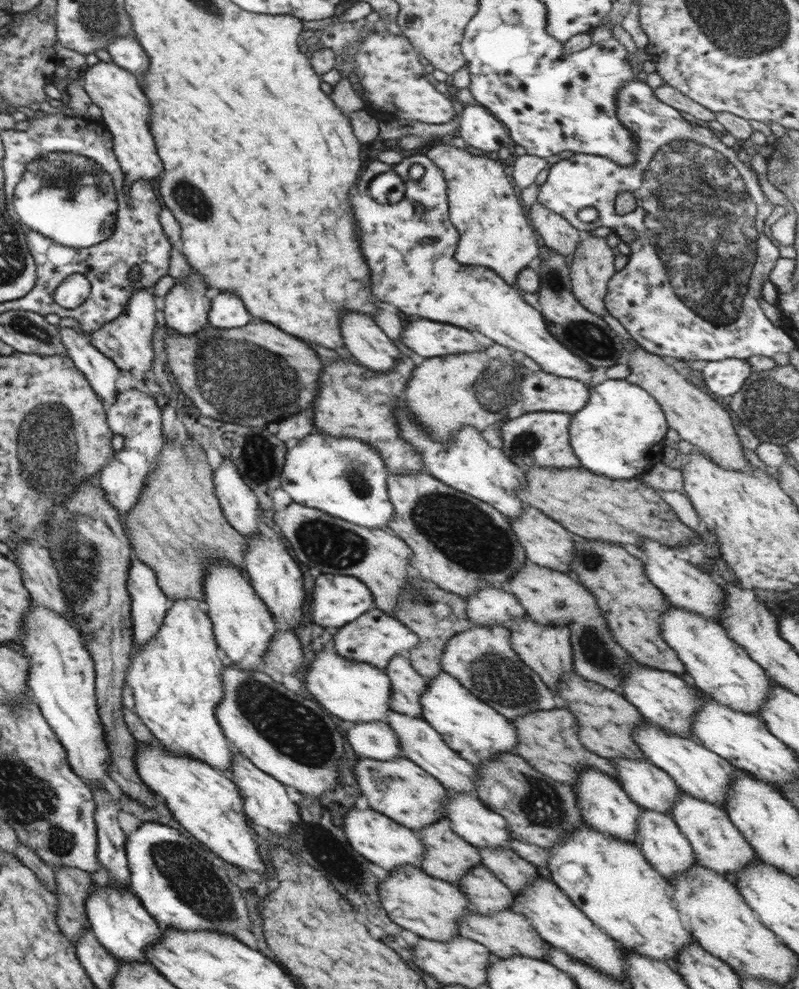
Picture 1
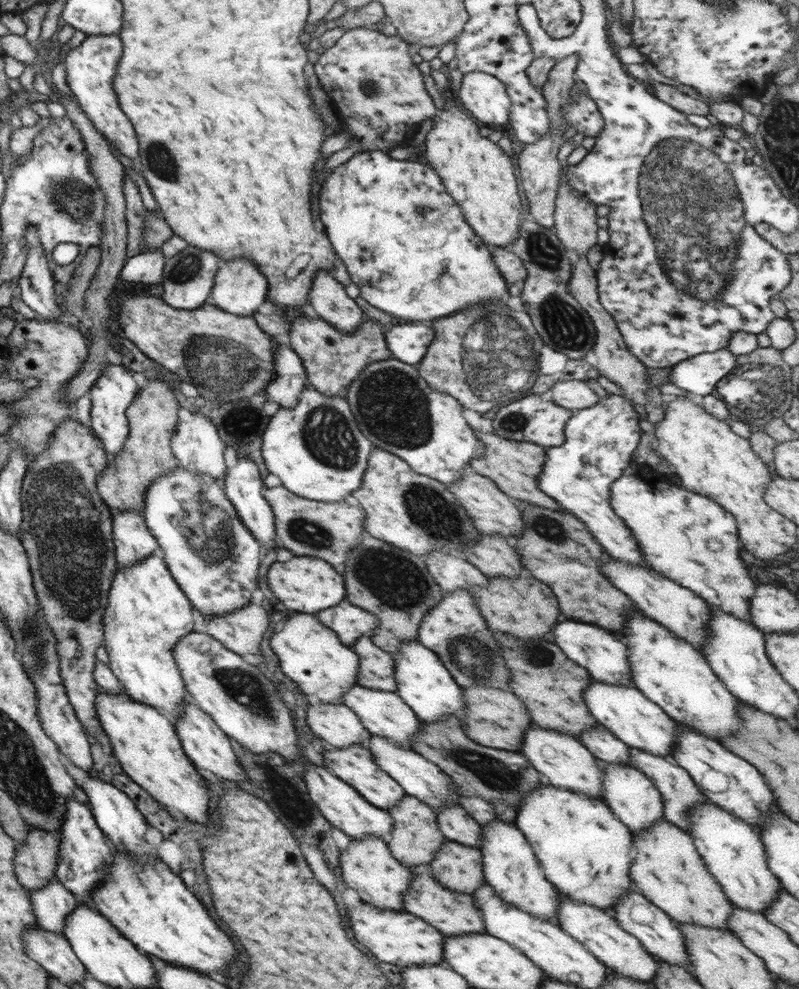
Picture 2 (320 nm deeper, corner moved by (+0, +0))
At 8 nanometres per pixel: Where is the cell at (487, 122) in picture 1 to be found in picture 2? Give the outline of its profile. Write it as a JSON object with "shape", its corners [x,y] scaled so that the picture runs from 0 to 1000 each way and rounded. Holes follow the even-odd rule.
{"shape":[[[601,72],[582,75],[569,94],[593,121],[613,128],[637,122],[640,101],[632,85],[620,77]]]}

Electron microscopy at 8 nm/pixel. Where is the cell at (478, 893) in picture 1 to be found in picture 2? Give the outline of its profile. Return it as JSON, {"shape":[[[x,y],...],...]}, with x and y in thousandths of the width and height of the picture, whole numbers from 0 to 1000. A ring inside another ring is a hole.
{"shape":[[[558,848],[544,861],[539,877],[541,887],[563,902],[591,905],[608,894],[602,861],[596,856]]]}

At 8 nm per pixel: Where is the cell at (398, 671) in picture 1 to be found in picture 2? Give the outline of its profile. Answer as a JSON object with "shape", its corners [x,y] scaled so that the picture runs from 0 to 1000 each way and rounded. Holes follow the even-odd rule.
{"shape":[[[458,642],[438,654],[449,663],[448,693],[481,700],[497,700],[491,661],[473,655],[464,644]]]}

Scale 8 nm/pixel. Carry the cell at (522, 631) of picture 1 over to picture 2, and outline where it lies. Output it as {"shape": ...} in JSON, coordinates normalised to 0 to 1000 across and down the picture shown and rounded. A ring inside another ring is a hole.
{"shape":[[[663,580],[650,583],[613,583],[610,592],[588,594],[586,598],[616,638],[633,640],[647,646],[693,647],[690,637],[705,625],[698,608],[687,593]]]}

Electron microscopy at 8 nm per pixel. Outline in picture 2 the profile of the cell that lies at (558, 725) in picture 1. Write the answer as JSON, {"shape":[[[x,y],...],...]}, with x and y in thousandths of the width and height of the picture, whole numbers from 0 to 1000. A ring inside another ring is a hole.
{"shape":[[[596,692],[589,695],[577,695],[577,699],[582,710],[582,724],[578,726],[581,740],[592,749],[607,755],[648,761],[655,751],[655,744],[668,734],[668,730],[656,711],[645,701]]]}

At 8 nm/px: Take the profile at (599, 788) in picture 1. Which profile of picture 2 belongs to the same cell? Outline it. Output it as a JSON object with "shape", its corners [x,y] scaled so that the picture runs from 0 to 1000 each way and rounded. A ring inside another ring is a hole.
{"shape":[[[668,732],[655,744],[650,760],[682,788],[682,791],[727,804],[755,809],[755,776],[728,751],[716,743]]]}

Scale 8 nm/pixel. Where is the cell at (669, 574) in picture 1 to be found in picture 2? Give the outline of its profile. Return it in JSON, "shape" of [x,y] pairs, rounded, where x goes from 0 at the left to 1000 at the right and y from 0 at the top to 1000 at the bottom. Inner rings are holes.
{"shape":[[[761,398],[760,402],[751,402],[745,411],[718,417],[711,424],[706,440],[706,449],[682,454],[683,469],[676,485],[672,485],[675,494],[725,524],[763,563],[814,573],[805,565],[796,543],[762,509],[765,489],[791,468],[792,457],[805,440],[793,408],[781,400]]]}

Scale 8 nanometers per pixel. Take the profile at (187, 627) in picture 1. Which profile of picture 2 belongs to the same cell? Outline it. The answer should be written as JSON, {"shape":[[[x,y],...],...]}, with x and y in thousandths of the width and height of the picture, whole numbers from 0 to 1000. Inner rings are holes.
{"shape":[[[190,560],[161,573],[148,570],[129,621],[130,652],[138,667],[136,674],[154,692],[155,700],[165,708],[186,712],[215,728],[223,728],[229,723],[229,714],[237,706],[230,688],[219,670],[217,655],[229,643],[242,638],[240,616],[242,611],[218,586],[205,565]]]}

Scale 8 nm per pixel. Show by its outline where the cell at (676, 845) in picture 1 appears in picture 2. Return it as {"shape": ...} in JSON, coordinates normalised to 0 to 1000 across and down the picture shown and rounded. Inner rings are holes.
{"shape":[[[752,770],[755,776],[755,810],[765,817],[768,825],[780,831],[791,841],[820,835],[824,828],[831,826],[827,801],[816,793],[812,785],[795,776]]]}

